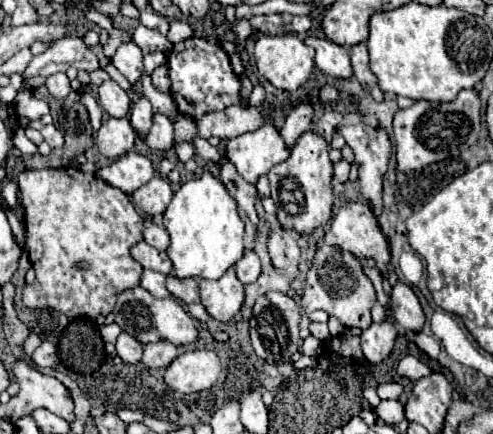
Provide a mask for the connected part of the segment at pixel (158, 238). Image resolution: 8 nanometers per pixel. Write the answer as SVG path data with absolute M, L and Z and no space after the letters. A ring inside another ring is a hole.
M145 220L145 224L143 224L143 240L159 250L167 250L167 246L169 246L167 230L163 226L149 222L149 220Z

